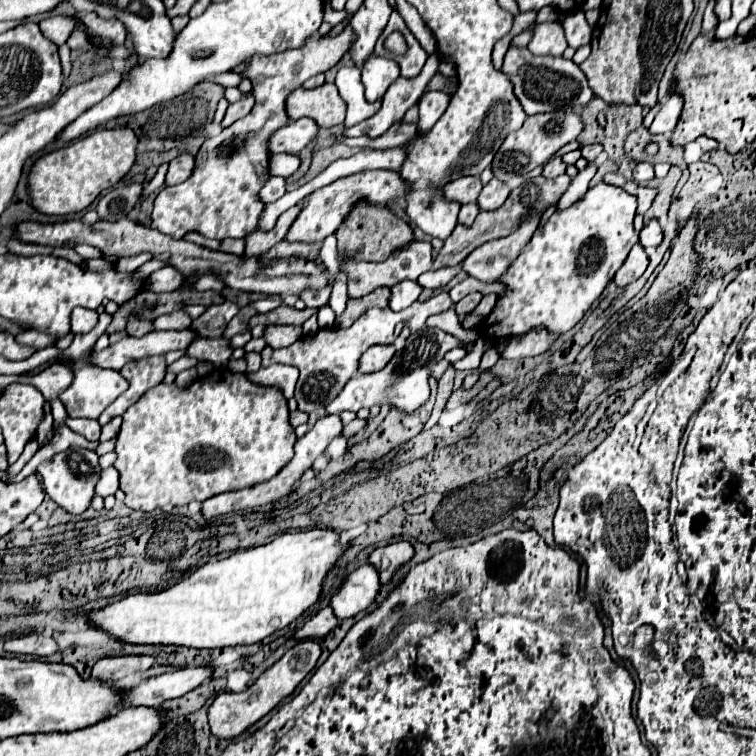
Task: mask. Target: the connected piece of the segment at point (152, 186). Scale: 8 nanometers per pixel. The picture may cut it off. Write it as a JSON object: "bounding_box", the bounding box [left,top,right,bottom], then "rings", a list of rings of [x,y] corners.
{"bounding_box":[141,163,168,200],"rings":[[[164,163],[158,167],[155,176],[148,183],[148,185],[143,189],[141,200],[144,200],[150,193],[154,192],[156,189],[164,185],[167,170],[168,170],[168,163]]]}

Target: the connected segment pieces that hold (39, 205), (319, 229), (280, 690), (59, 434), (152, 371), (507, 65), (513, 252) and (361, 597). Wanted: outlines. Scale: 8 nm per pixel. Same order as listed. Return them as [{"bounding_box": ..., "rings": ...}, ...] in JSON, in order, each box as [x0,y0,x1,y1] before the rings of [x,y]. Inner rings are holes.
[{"bounding_box":[28,128,138,214],"rings":[[[130,128],[96,130],[72,144],[44,154],[32,166],[28,186],[32,190],[30,204],[42,214],[76,214],[90,206],[100,192],[124,180],[136,162],[138,136]]]},{"bounding_box":[286,170,410,242],"rings":[[[368,170],[368,172],[358,172],[346,178],[340,178],[324,188],[318,188],[316,192],[312,192],[302,208],[302,212],[298,214],[298,218],[294,220],[294,224],[290,226],[288,234],[286,234],[286,242],[322,242],[326,236],[336,232],[336,226],[340,226],[340,222],[344,220],[344,214],[360,200],[360,198],[368,198],[368,202],[400,202],[406,198],[406,194],[410,192],[410,182],[404,180],[400,176],[400,172],[392,172],[392,170]]]},{"bounding_box":[208,640,322,740],"rings":[[[300,640],[244,692],[220,692],[208,710],[210,732],[216,738],[224,738],[224,740],[232,740],[232,738],[240,736],[244,730],[248,730],[252,724],[256,724],[260,718],[264,718],[270,710],[274,710],[286,696],[290,696],[296,690],[296,686],[304,680],[304,676],[316,666],[320,652],[322,650],[316,640]]]},{"bounding_box":[12,400,98,482],"rings":[[[52,400],[50,404],[52,404],[52,416],[54,416],[54,436],[52,436],[52,440],[50,440],[46,446],[42,446],[42,448],[34,454],[34,458],[24,466],[24,470],[22,470],[16,478],[12,478],[12,482],[18,482],[18,480],[22,480],[24,476],[34,474],[36,468],[38,468],[44,460],[54,458],[58,452],[64,452],[64,450],[68,450],[70,446],[88,448],[88,450],[96,450],[96,448],[98,448],[98,442],[90,442],[90,440],[86,440],[84,436],[72,432],[72,430],[66,426],[68,414],[66,414],[66,408],[64,408],[64,404],[62,404],[60,400]]]},{"bounding_box":[98,356,166,426],"rings":[[[156,356],[156,358],[142,358],[136,362],[128,362],[128,366],[124,366],[120,372],[122,376],[130,382],[130,388],[120,394],[108,408],[106,408],[98,422],[101,426],[107,424],[112,418],[121,416],[122,412],[132,406],[146,390],[158,386],[164,378],[164,370],[166,370],[166,362],[164,356]]]},{"bounding_box":[502,48,592,114],"rings":[[[510,48],[504,58],[502,66],[504,74],[512,78],[516,96],[520,98],[520,104],[526,114],[538,114],[538,112],[554,112],[562,110],[566,106],[584,106],[592,100],[592,88],[588,86],[588,78],[580,70],[580,66],[566,58],[554,58],[554,56],[532,56],[526,48]]]},{"bounding_box":[464,216,540,282],"rings":[[[540,216],[528,218],[522,222],[522,230],[518,230],[516,234],[510,234],[502,240],[486,242],[480,248],[476,248],[464,260],[464,272],[478,278],[480,282],[500,280],[506,274],[506,270],[510,268],[510,264],[520,256],[524,246],[530,242],[532,234],[538,228],[538,220],[540,220]]]},{"bounding_box":[330,564,380,620],"rings":[[[364,564],[358,570],[350,572],[330,602],[336,618],[344,620],[356,616],[358,612],[364,612],[376,600],[380,586],[380,574],[372,564]]]}]

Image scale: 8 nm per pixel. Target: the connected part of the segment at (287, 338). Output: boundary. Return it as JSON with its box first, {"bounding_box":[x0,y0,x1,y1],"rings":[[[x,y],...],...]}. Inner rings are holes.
{"bounding_box":[264,326,302,348],"rings":[[[266,326],[264,328],[264,340],[272,348],[282,348],[290,346],[302,336],[302,326]]]}

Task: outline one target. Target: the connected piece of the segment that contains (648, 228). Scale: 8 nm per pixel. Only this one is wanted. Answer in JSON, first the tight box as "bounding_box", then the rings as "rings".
{"bounding_box":[640,220,662,248],"rings":[[[650,220],[648,224],[644,224],[642,232],[640,232],[640,244],[644,248],[656,248],[662,242],[662,228],[658,224],[658,220]]]}

